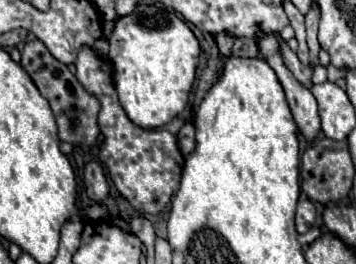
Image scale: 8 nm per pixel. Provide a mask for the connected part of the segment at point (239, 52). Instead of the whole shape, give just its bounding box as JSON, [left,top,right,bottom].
[233,38,259,58]

